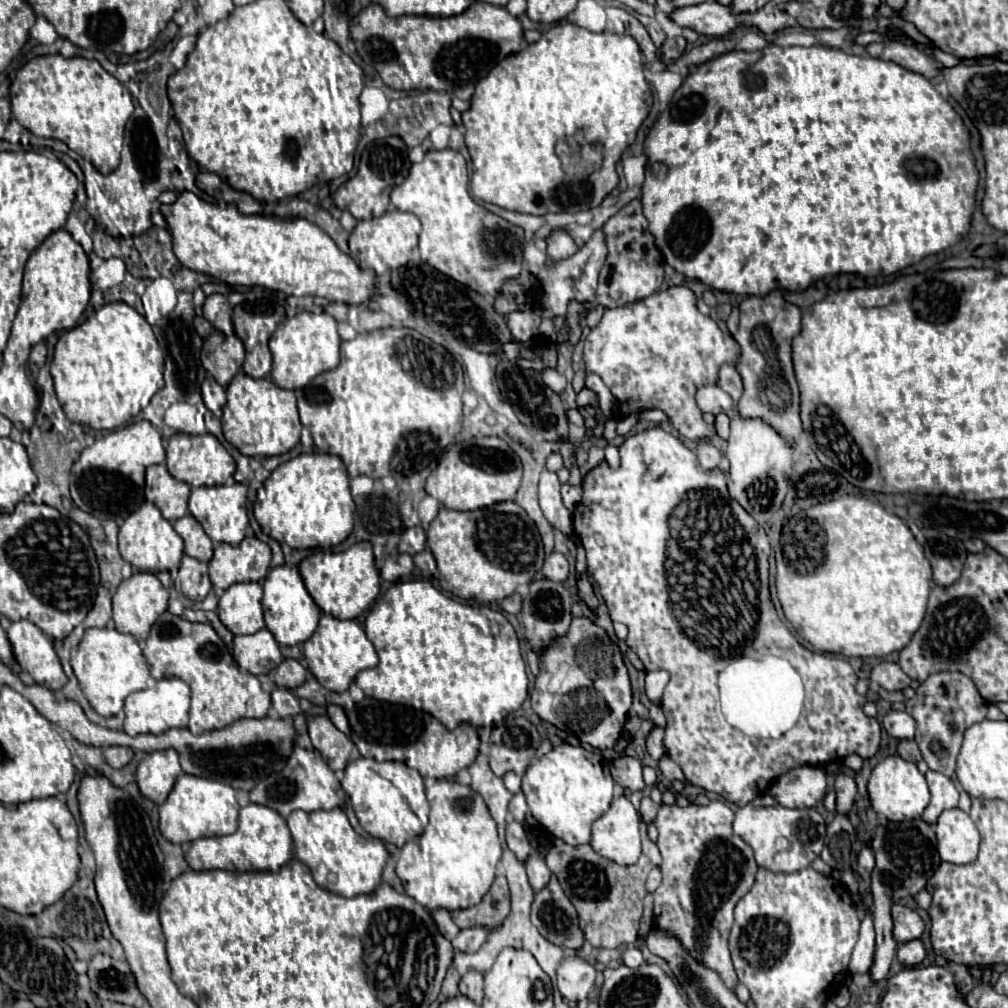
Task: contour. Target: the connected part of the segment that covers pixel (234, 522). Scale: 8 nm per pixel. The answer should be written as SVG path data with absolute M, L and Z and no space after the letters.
M232 484L232 486L200 486L192 488L190 494L190 514L202 524L204 532L212 538L212 542L226 542L226 544L240 544L248 526L248 510L246 510L246 484Z

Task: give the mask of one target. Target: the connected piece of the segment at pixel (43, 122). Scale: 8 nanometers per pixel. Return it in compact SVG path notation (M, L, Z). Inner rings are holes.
M38 56L18 70L10 86L14 118L34 136L62 140L68 149L96 166L100 174L110 174L120 164L124 126L134 104L126 86L110 76L100 62L86 58Z

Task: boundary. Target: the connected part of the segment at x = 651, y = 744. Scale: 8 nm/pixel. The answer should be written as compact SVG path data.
M654 726L650 730L650 734L646 736L646 748L650 752L650 756L654 760L658 760L662 754L664 754L664 746L662 746L662 736L664 736L664 728L660 726Z

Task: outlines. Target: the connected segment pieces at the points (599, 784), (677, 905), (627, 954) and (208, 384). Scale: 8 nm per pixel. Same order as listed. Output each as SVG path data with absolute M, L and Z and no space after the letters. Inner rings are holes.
M570 744L554 746L540 760L530 764L522 778L522 792L532 816L550 834L572 846L590 842L590 826L608 812L614 785L601 754Z
M712 800L708 806L690 804L686 808L664 804L654 820L664 876L654 892L654 922L664 930L672 930L696 960L702 960L728 982L728 988L736 986L728 950L734 906L752 888L758 870L752 848L732 832L732 820L734 812L720 800Z
M626 948L626 950L620 954L620 962L626 964L626 966L636 968L636 966L640 966L640 964L644 962L644 958L642 958L642 952L640 952L640 950L636 950L636 948Z
M206 376L206 380L202 382L202 398L206 408L210 408L210 412L216 418L222 418L222 406L226 404L226 390L212 376Z

